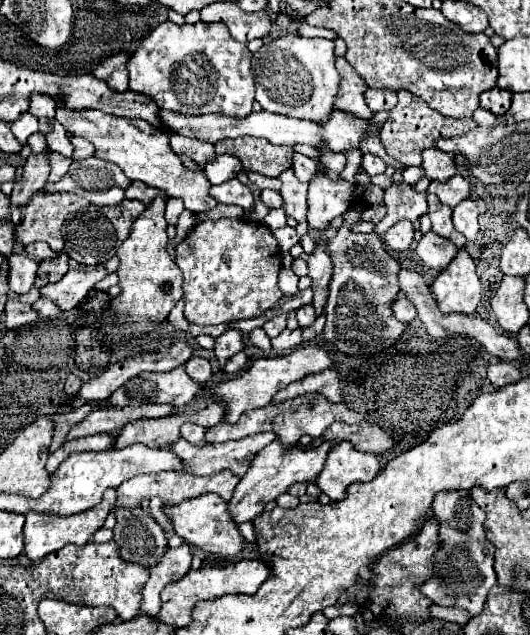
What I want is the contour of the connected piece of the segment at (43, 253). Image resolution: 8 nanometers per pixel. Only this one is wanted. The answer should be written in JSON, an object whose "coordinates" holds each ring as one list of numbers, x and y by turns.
{"coordinates":[[41,241,27,245,27,247,25,247,25,251,27,251,29,255,33,255,33,257,39,257,37,261,45,261,45,259,57,257,57,253,55,253,55,251,51,251,51,249,49,249,49,245,43,245]]}

